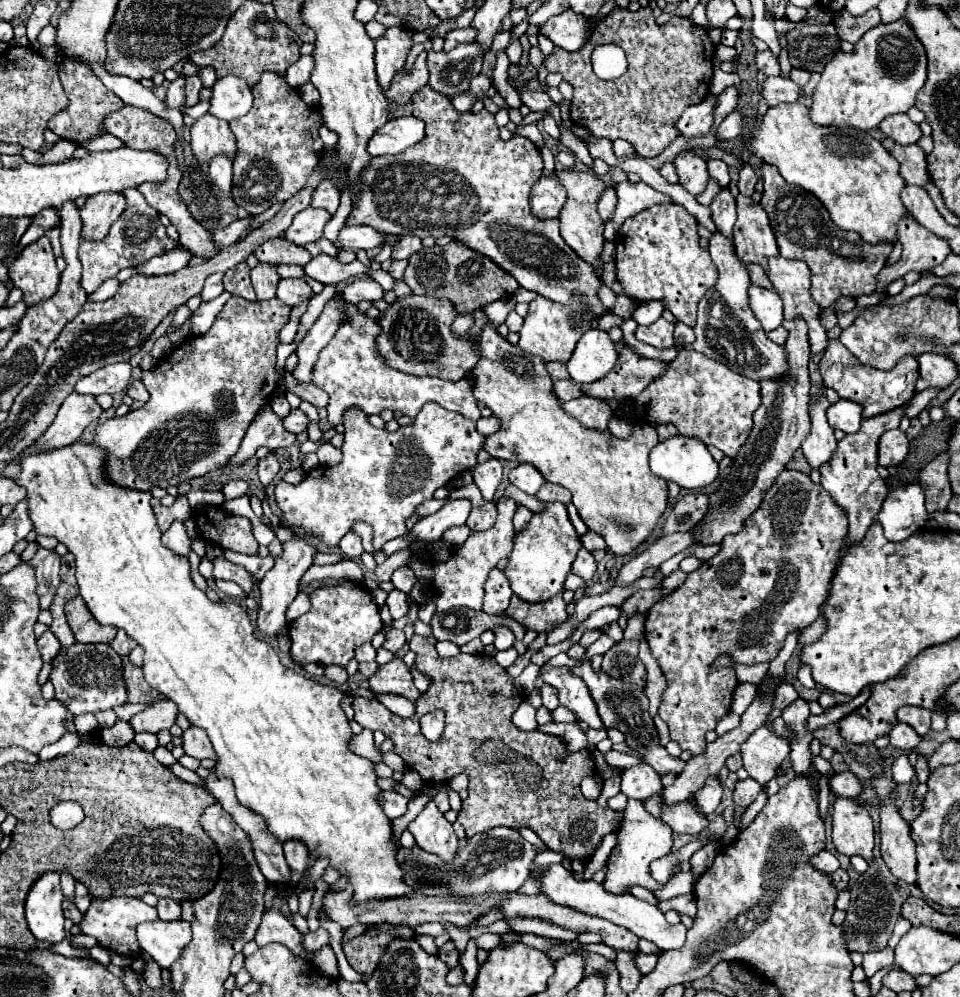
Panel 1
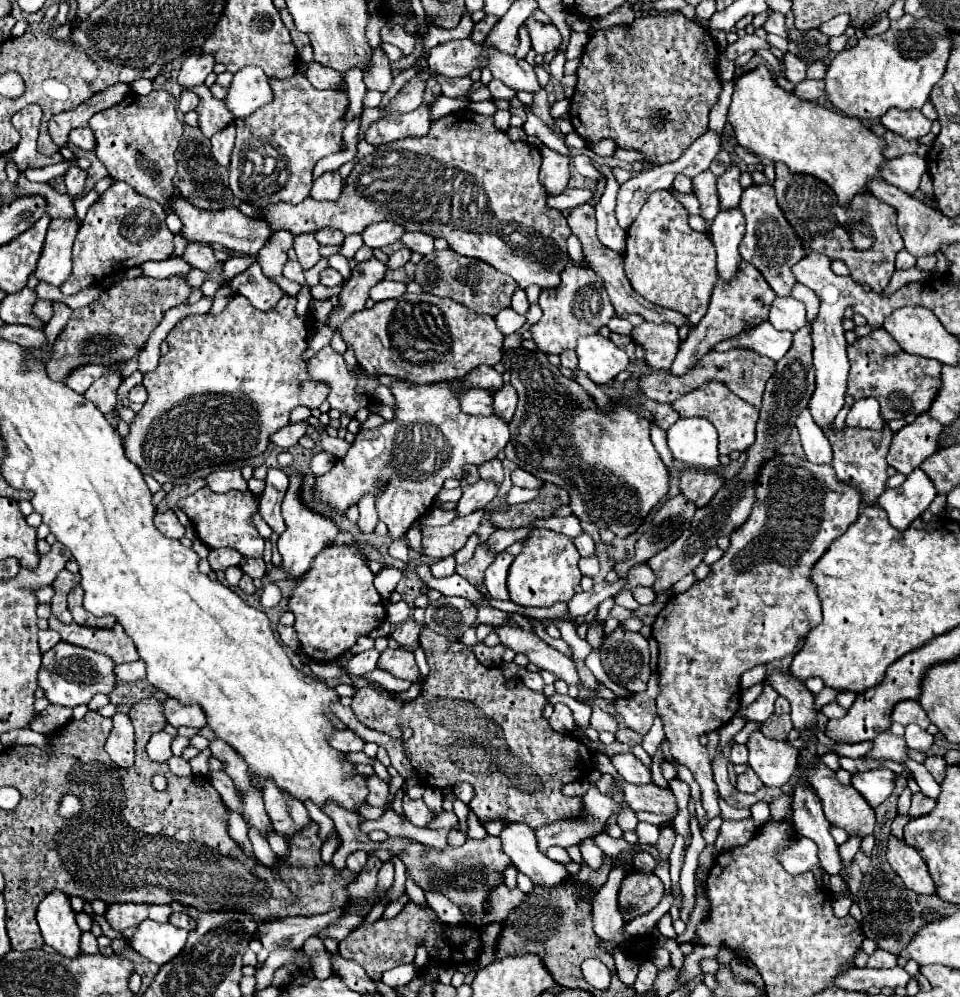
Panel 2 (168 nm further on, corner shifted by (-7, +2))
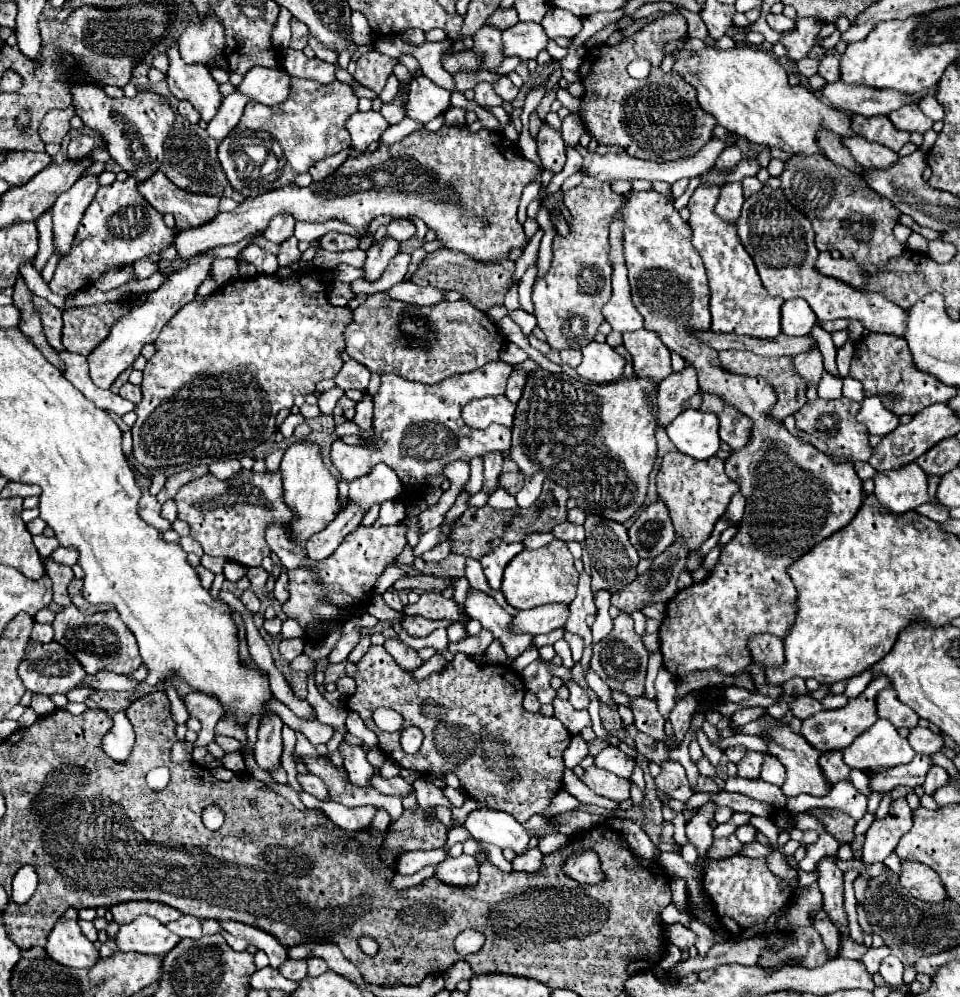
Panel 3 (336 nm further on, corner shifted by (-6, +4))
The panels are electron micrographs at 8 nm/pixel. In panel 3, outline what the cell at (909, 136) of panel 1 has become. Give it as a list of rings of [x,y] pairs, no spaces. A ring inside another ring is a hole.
[[[909,103],[909,105],[899,107],[899,111],[893,111],[893,113],[889,115],[889,119],[891,119],[891,123],[893,123],[897,129],[909,131],[909,133],[913,133],[913,131],[925,133],[925,131],[929,131],[931,125],[933,125],[933,121],[931,121],[927,115],[923,115],[923,111],[921,111],[915,103]]]

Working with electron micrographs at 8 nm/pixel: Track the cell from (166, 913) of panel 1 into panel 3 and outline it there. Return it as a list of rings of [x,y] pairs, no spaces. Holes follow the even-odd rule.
[[[181,915],[181,919],[167,923],[167,927],[181,939],[185,939],[185,937],[199,939],[201,937],[201,919],[195,919],[193,915]]]

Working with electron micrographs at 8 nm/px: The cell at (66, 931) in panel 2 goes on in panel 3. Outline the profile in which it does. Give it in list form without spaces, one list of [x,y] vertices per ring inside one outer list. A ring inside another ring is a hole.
[[[59,917],[47,937],[47,955],[73,969],[91,967],[99,959],[99,951],[93,943],[81,933],[77,921],[69,921]]]

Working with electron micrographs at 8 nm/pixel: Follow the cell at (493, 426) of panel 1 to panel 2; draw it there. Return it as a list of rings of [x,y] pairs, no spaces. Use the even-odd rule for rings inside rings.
[[[506,383],[500,391],[496,391],[496,395],[494,395],[494,409],[496,409],[498,417],[510,421],[512,415],[514,415],[514,409],[516,409],[516,401],[518,401],[516,389],[510,383]]]

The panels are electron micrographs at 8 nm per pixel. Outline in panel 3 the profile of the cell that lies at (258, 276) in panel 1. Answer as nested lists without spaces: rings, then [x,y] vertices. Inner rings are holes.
[[[277,215],[275,219],[271,219],[271,223],[265,229],[263,237],[271,243],[281,245],[289,237],[293,237],[293,225],[295,225],[295,219],[291,215]]]

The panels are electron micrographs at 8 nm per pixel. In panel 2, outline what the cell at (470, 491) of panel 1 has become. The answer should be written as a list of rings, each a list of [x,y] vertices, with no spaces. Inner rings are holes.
[[[480,509],[466,517],[456,517],[456,521],[452,521],[446,527],[425,526],[419,521],[424,553],[434,559],[444,559],[444,557],[454,555],[458,549],[466,545],[468,537],[480,527],[484,515],[486,511]]]

